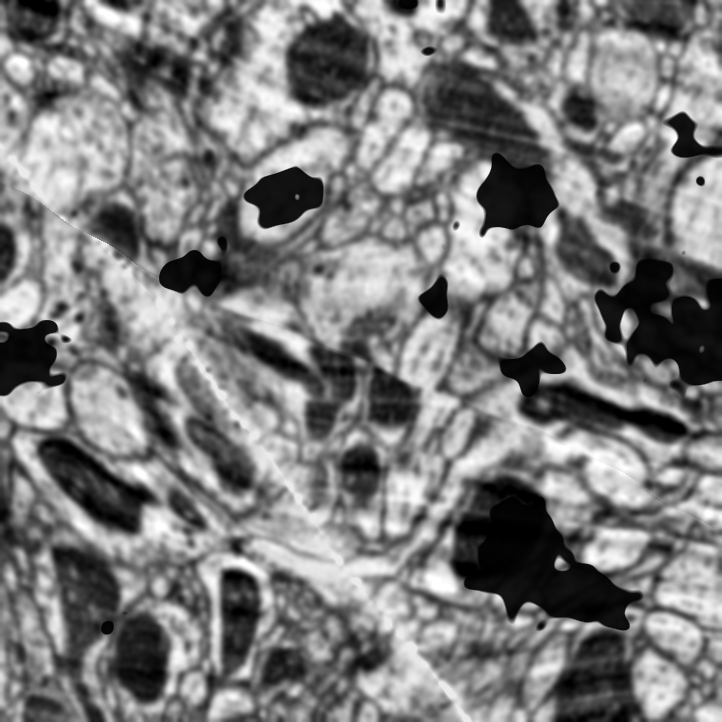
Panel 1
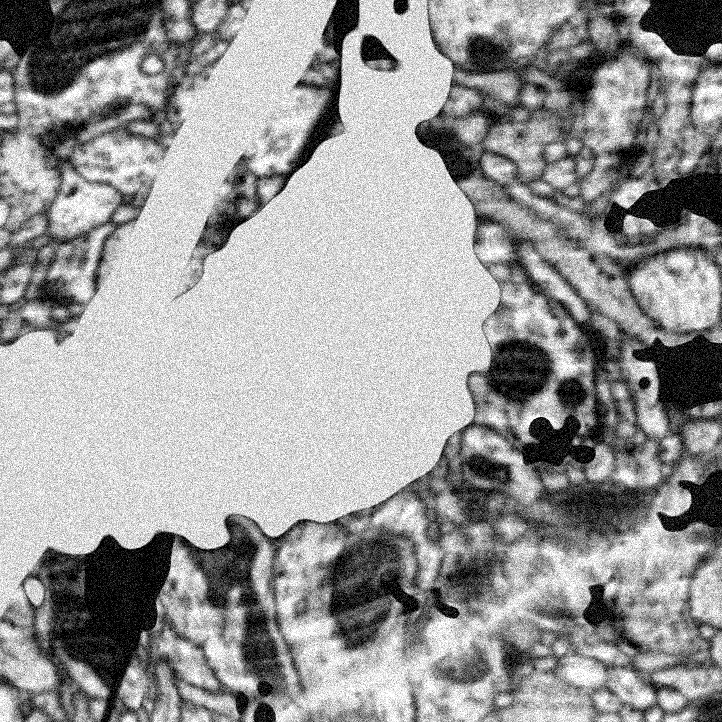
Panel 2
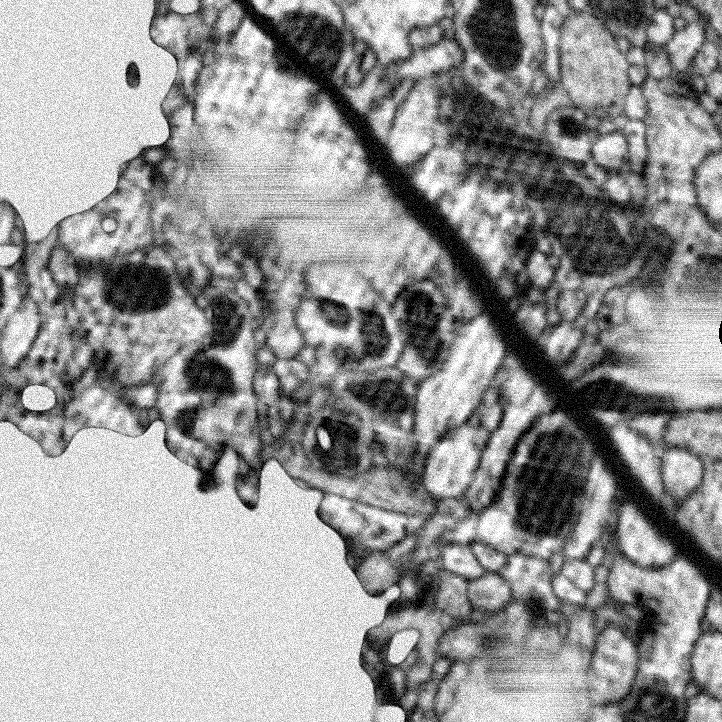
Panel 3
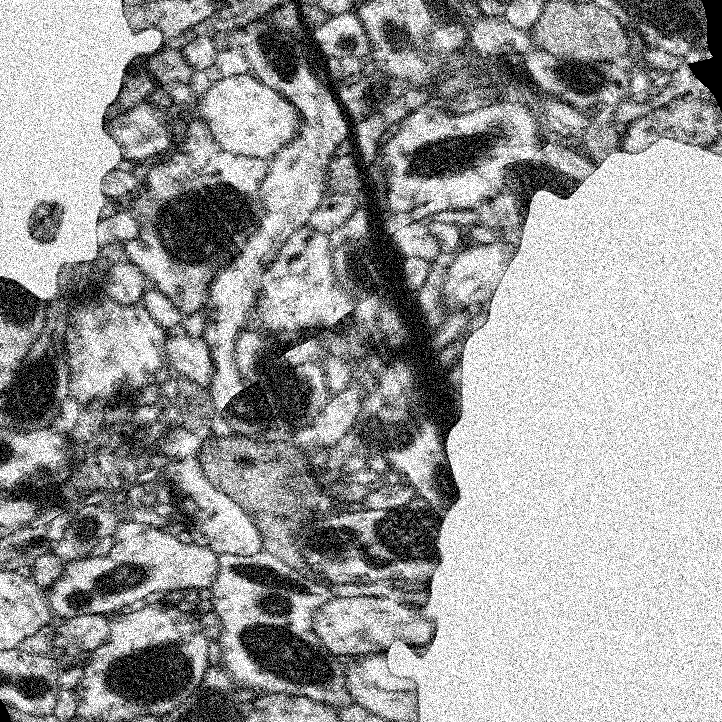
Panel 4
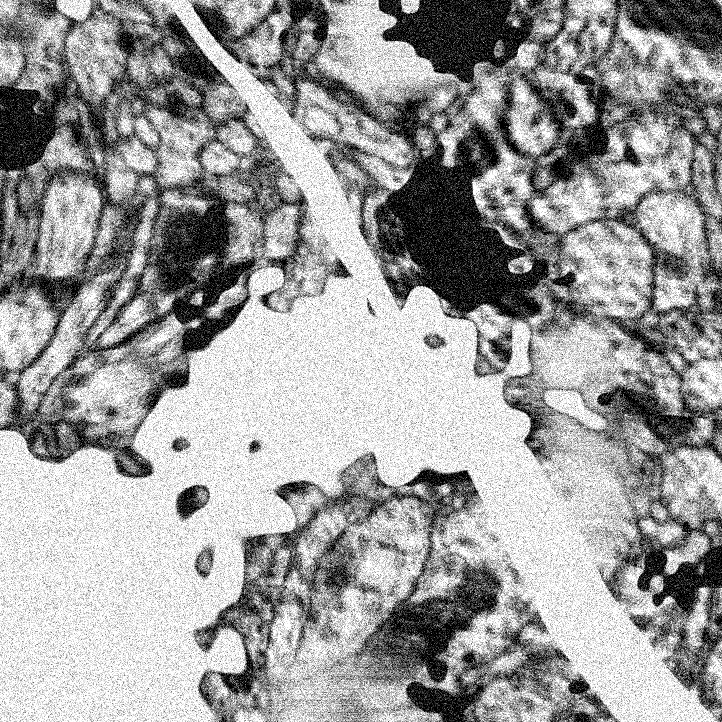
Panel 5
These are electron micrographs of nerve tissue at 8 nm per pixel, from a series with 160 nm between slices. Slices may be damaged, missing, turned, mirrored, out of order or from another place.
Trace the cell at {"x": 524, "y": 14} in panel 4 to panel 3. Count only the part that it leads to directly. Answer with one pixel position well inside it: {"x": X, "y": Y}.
{"x": 610, "y": 150}

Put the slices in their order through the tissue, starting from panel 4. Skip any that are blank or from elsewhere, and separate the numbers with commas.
4, 1, 3, 5, 2

